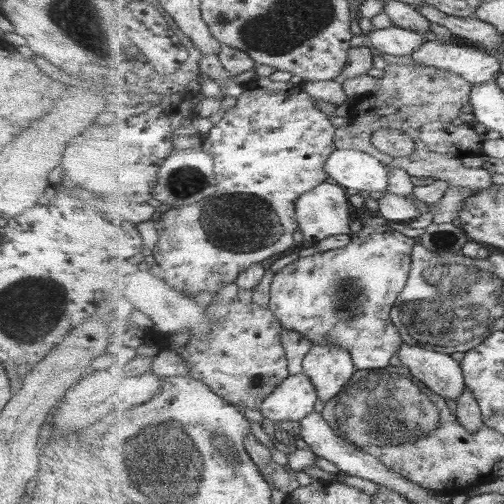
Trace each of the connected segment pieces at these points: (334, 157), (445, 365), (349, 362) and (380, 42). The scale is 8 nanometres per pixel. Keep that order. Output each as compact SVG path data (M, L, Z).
M335 149L326 162L326 171L346 188L383 194L389 190L390 168L367 152Z
M404 342L397 356L435 394L456 401L464 393L466 379L461 362L449 354Z
M324 343L315 345L306 354L303 366L304 373L318 390L318 398L325 404L341 395L343 387L359 369L349 350Z
M373 28L373 32L366 34L364 41L372 45L383 55L411 56L427 42L424 35L413 30L403 28Z

